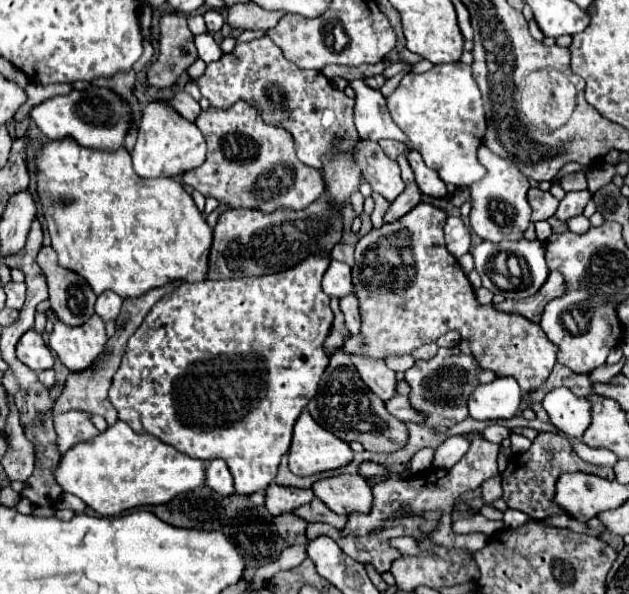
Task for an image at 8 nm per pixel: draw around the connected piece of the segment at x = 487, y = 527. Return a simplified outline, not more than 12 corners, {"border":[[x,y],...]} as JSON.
{"border":[[480,513],[456,520],[456,534],[480,532],[489,537],[502,530],[502,520]]}

